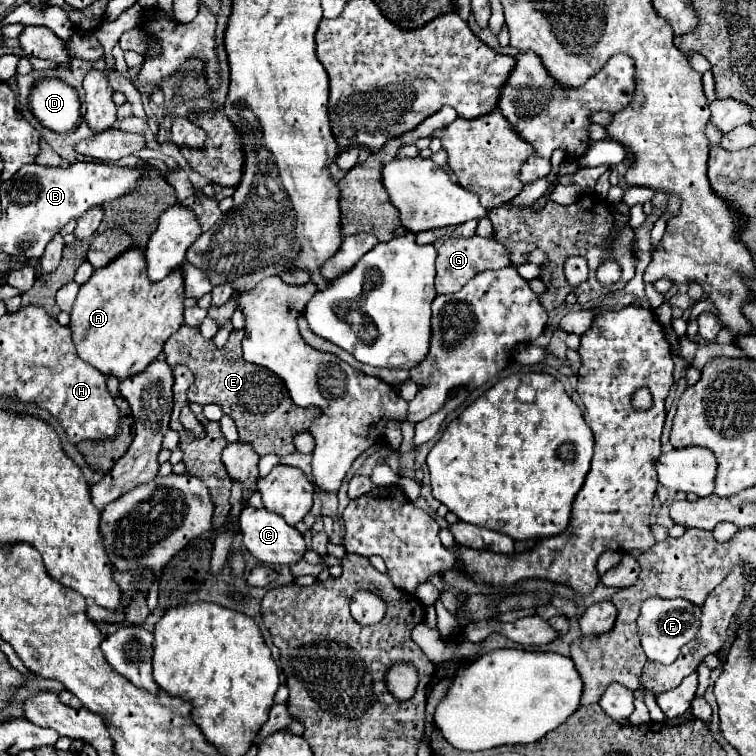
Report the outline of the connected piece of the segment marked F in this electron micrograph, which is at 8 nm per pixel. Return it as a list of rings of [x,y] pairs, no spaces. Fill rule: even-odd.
[[[650,597],[640,605],[640,615],[638,615],[638,635],[640,635],[640,645],[650,661],[670,665],[676,661],[680,649],[692,641],[698,633],[700,627],[700,607],[686,599],[660,599],[660,597]]]

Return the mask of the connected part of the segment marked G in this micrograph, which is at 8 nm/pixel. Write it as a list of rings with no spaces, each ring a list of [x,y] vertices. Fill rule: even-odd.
[[[448,237],[448,239],[438,239],[434,243],[436,251],[438,251],[438,259],[436,259],[436,293],[438,295],[450,295],[450,293],[458,293],[464,283],[468,283],[474,275],[478,275],[480,271],[486,269],[502,269],[510,265],[510,253],[508,249],[494,241],[494,239],[484,239],[484,237]]]

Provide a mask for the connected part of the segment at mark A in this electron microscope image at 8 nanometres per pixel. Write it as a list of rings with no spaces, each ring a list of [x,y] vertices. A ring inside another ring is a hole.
[[[130,249],[128,253],[122,253],[112,265],[106,265],[104,269],[96,269],[88,283],[84,283],[78,291],[78,297],[74,301],[72,313],[70,313],[70,329],[72,329],[72,341],[76,345],[76,353],[82,361],[90,363],[92,367],[100,369],[104,375],[114,375],[116,379],[126,379],[132,375],[138,375],[144,371],[160,353],[164,343],[172,333],[180,329],[182,311],[184,311],[184,281],[180,281],[180,273],[170,273],[160,283],[152,283],[146,277],[146,259],[140,249]]]

